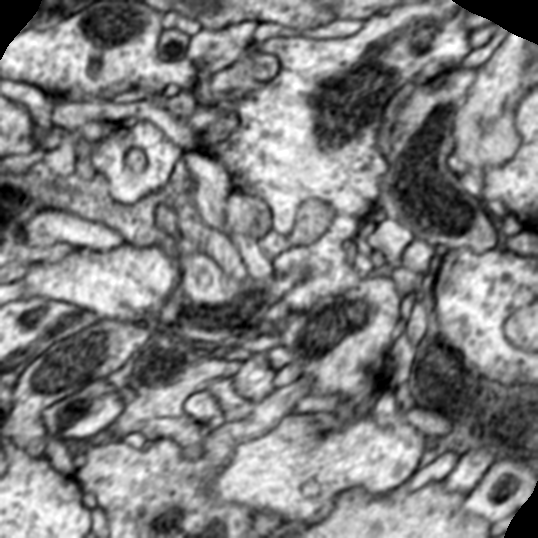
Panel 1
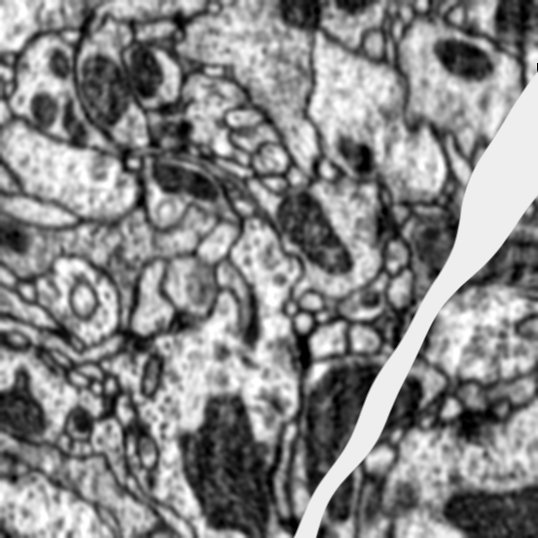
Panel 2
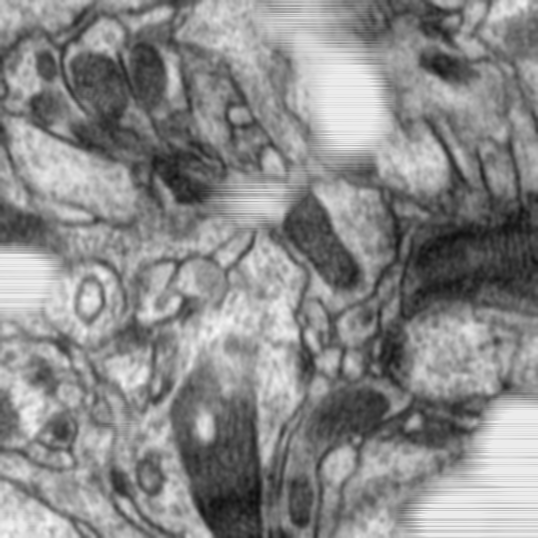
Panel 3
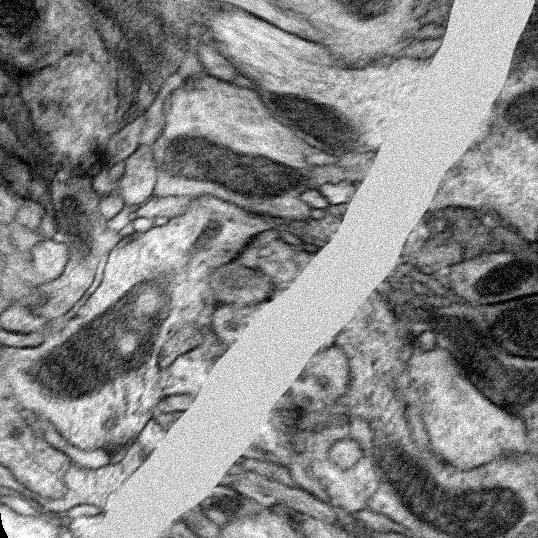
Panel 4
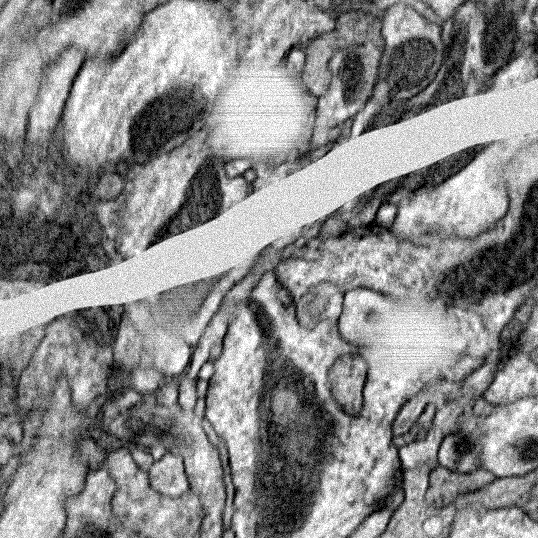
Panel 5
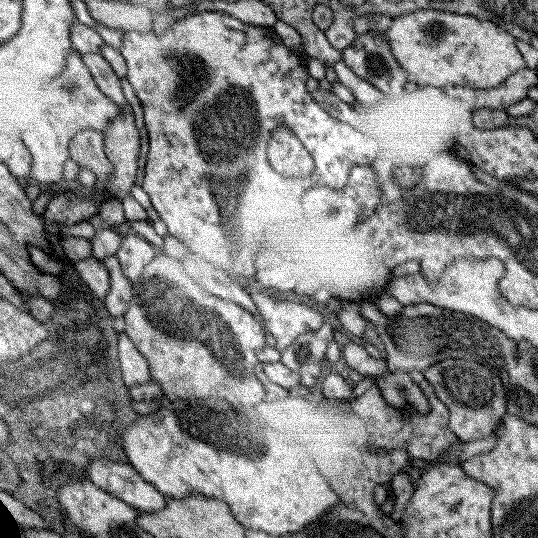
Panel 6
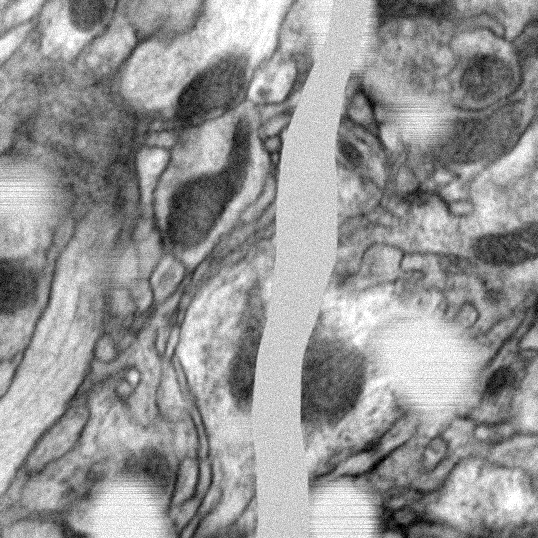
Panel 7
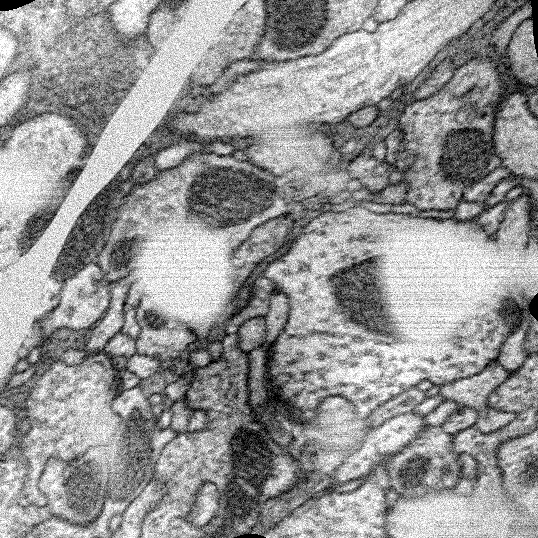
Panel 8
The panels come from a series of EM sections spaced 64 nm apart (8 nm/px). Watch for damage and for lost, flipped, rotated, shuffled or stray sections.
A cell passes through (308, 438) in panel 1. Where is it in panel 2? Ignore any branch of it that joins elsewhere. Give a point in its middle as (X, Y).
(361, 109)

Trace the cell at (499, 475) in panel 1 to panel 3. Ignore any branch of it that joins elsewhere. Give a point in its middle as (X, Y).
(531, 160)

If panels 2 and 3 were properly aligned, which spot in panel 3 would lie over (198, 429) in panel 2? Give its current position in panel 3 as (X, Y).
(210, 447)

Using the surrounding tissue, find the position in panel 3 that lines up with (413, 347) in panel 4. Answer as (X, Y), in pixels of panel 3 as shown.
(143, 193)

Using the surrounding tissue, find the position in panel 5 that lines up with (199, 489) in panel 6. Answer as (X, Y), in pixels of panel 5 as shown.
(123, 55)

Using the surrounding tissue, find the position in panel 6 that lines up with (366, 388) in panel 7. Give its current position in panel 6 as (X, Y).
(265, 105)

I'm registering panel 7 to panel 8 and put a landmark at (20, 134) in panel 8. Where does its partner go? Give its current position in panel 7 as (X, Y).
(142, 51)

